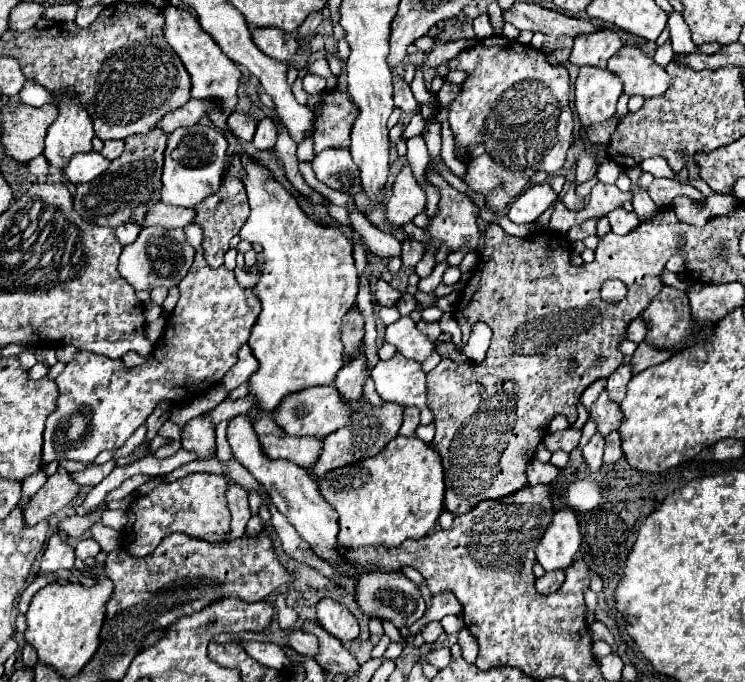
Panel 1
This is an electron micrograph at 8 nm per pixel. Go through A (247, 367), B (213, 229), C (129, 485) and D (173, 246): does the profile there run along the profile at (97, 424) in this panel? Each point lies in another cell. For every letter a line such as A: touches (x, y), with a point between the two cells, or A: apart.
A: touches (234, 363)
B: touches (203, 248)
C: apart
D: touches (194, 254)

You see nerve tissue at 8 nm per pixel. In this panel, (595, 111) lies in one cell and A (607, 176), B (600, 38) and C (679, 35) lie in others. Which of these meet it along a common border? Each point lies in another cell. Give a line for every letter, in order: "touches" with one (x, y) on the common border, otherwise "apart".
A: apart
B: touches (594, 66)
C: apart

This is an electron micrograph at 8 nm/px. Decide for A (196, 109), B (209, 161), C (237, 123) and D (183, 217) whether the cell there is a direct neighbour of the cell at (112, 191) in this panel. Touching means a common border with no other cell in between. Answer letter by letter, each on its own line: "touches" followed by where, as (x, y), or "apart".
A: touches (161, 130)
B: touches (162, 167)
C: apart
D: touches (148, 211)

